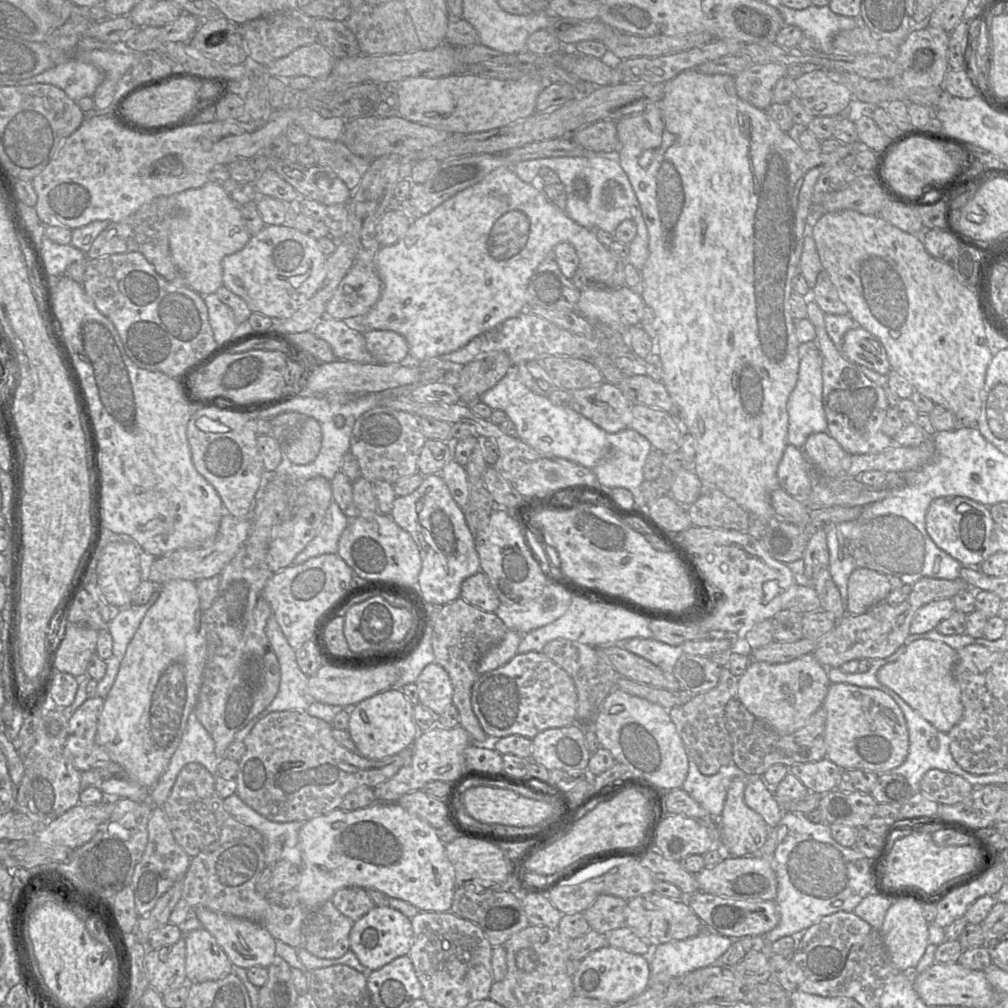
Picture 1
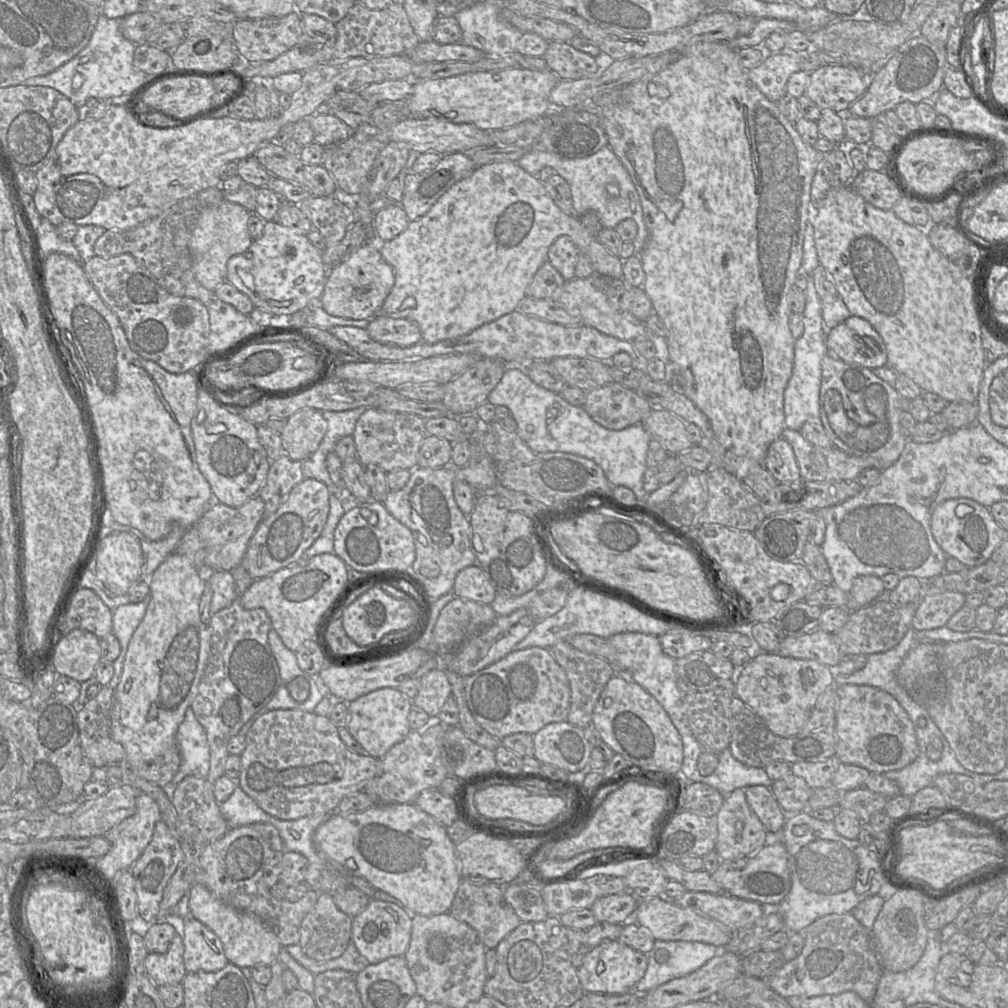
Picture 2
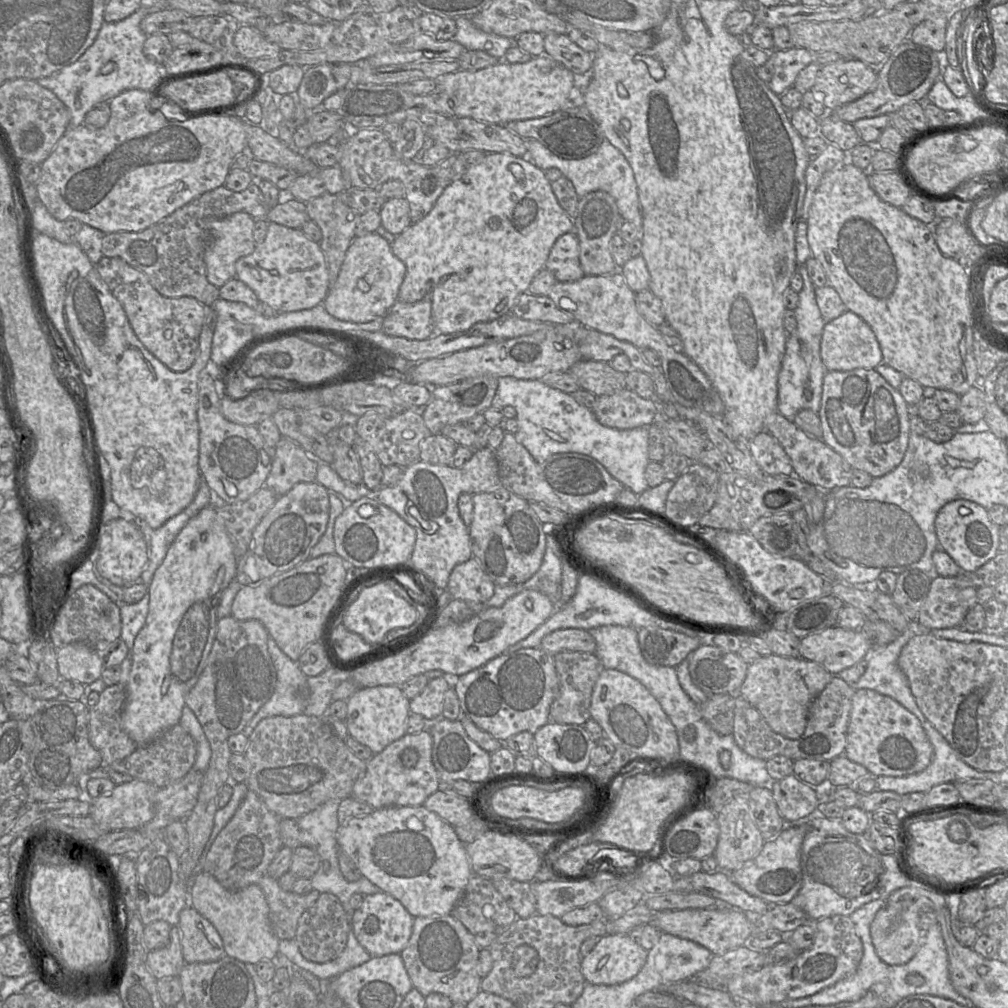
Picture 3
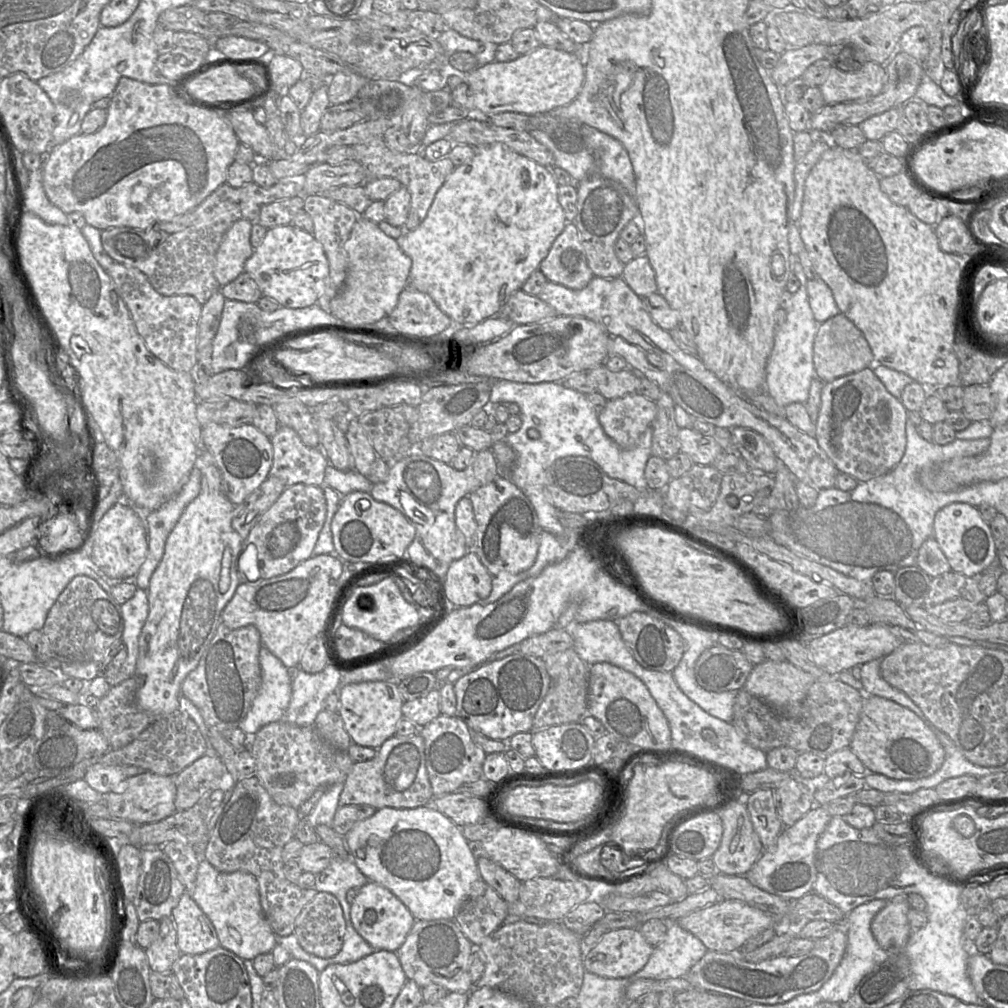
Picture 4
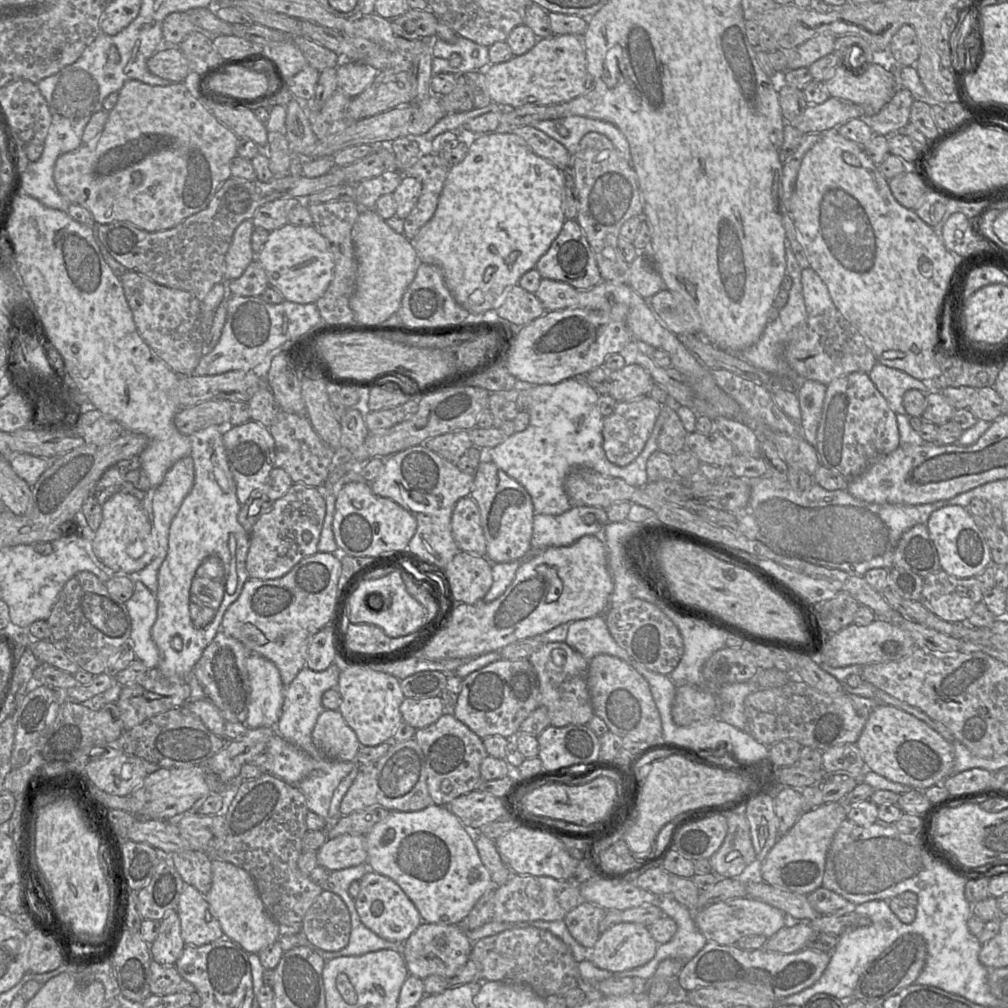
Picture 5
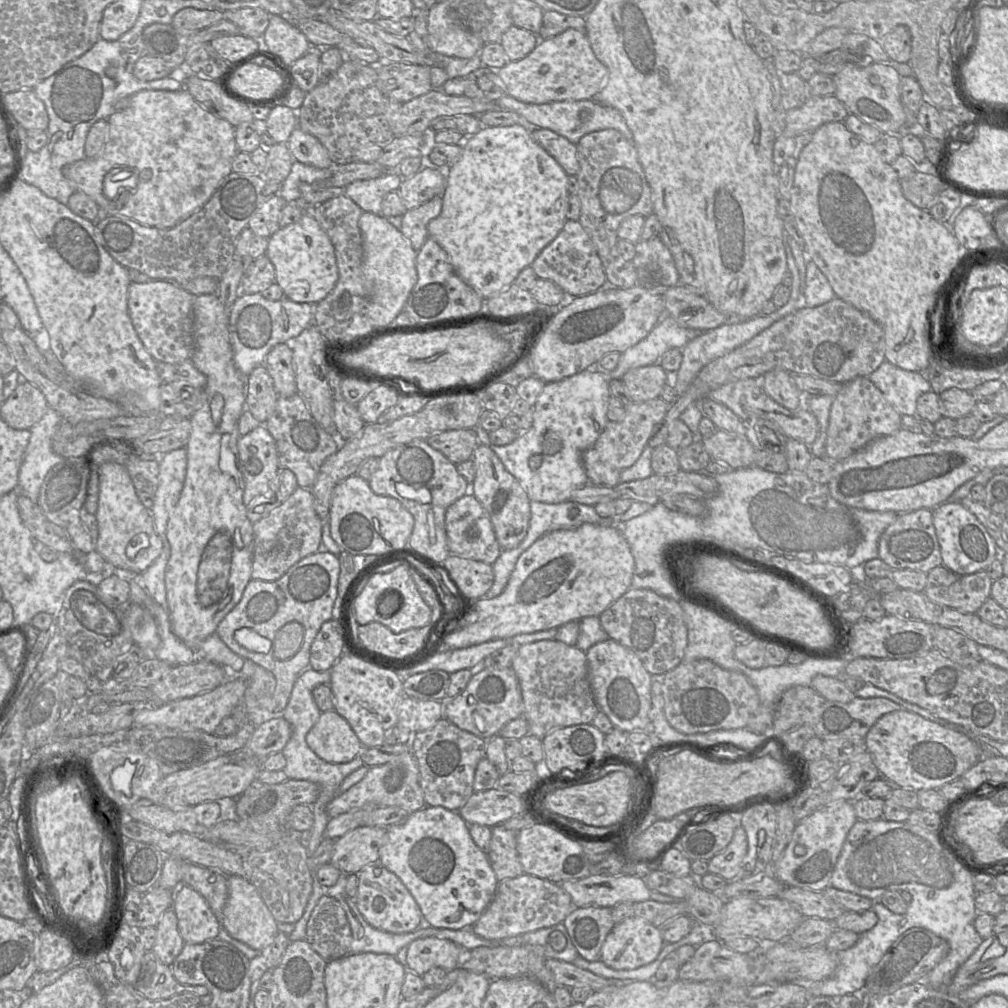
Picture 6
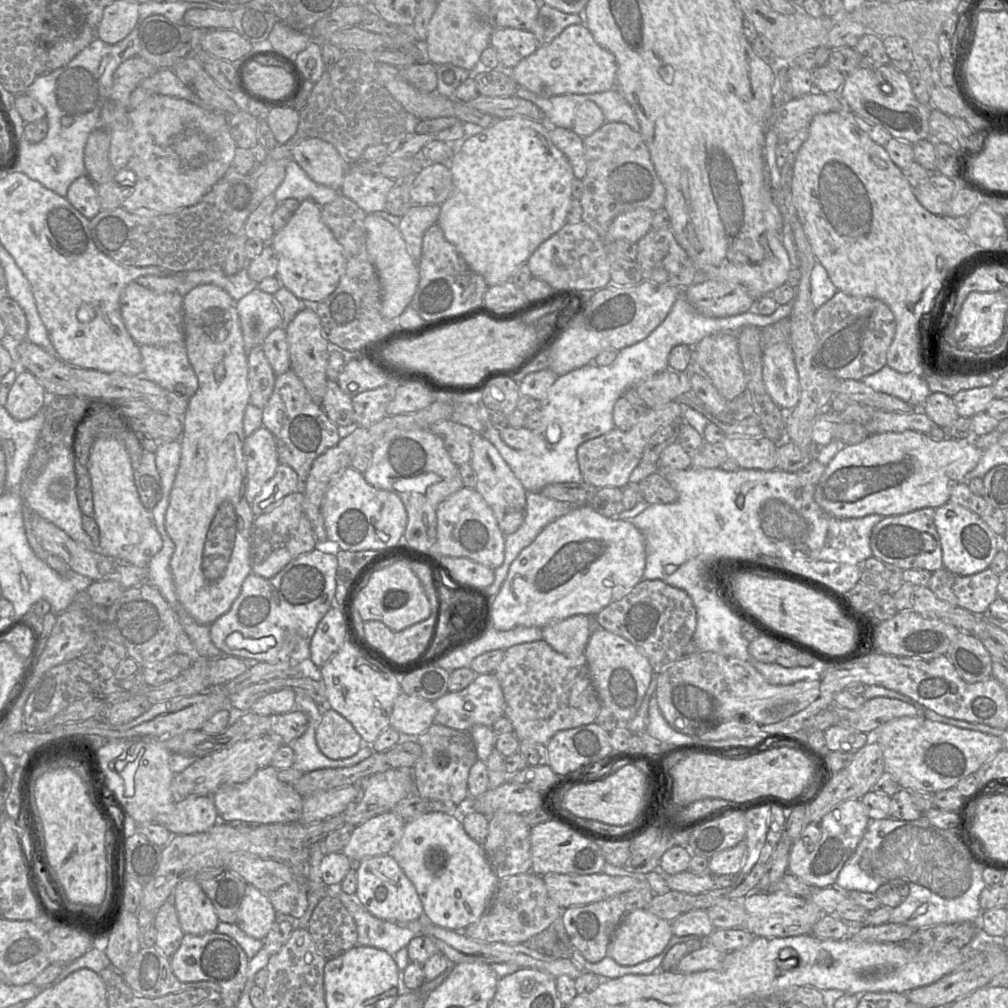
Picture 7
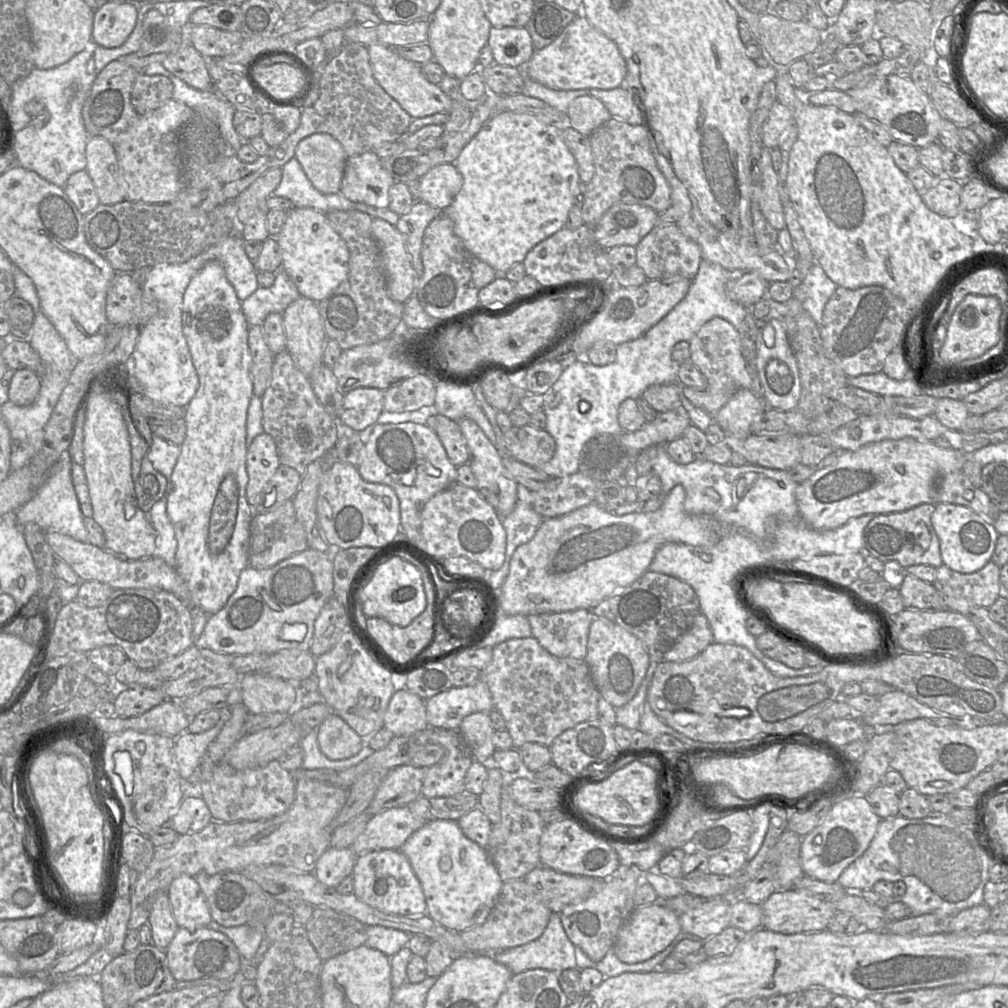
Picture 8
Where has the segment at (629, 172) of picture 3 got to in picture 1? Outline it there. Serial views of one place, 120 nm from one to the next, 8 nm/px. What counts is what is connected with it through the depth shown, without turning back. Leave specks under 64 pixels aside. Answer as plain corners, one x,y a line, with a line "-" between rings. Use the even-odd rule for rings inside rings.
588,155
582,157
548,157
521,161
514,164
511,167
511,169
523,182
531,183
534,177
538,175
539,170
543,167
550,168
552,171
554,171
563,183
567,193
567,204
564,211
577,224
588,229
597,226
602,230
613,234
618,225
622,223
624,220
631,220
635,223
636,235
634,239
629,243
629,253
627,258
625,259
625,262
629,262
638,271
640,271
640,281
637,285
632,287
632,289
636,293
641,295
643,290
641,282
641,270
646,259
648,258
648,231
643,219
639,201
633,191
633,188
630,184
630,181
626,173
617,161
617,158
613,155
-
576,178
584,178
588,182
590,192
589,196
585,200
579,199
573,195
572,183

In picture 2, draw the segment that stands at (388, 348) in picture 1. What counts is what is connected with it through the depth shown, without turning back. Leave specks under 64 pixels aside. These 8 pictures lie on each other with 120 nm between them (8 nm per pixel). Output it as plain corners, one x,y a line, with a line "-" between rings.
376,315
370,319
366,330
373,340
381,344
409,347
422,342
418,325
403,318

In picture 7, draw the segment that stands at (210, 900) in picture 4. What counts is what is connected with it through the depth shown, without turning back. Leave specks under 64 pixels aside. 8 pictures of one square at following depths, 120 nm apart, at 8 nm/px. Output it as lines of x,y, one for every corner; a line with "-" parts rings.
247,884
237,913
237,925
248,936
264,940
275,919
275,909
267,894

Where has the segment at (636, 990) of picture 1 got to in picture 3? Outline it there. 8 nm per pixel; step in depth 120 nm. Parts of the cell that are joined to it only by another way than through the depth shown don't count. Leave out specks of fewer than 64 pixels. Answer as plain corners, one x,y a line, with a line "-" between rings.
607,934
582,957
582,974
588,983
621,984
639,973
647,957
648,951
628,934

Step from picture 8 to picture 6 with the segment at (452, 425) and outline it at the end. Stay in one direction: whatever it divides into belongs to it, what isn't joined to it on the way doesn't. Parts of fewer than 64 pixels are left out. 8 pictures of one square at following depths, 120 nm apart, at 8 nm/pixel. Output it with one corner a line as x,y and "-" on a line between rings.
475,428
439,432
426,441
455,465
472,459
476,447
480,444

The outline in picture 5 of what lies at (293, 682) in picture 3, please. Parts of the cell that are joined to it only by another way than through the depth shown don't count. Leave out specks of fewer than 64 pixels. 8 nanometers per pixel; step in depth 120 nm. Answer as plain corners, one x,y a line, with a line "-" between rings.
250,653
246,660
250,702
244,722
248,729
275,727
281,716
284,686
276,665
267,658

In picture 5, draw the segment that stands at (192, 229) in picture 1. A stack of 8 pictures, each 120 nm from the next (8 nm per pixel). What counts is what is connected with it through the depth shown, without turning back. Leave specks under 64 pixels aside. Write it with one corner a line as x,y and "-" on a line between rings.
250,219
243,221
234,231
225,257
224,281
240,278
251,262
256,259
251,245
253,230
254,225

